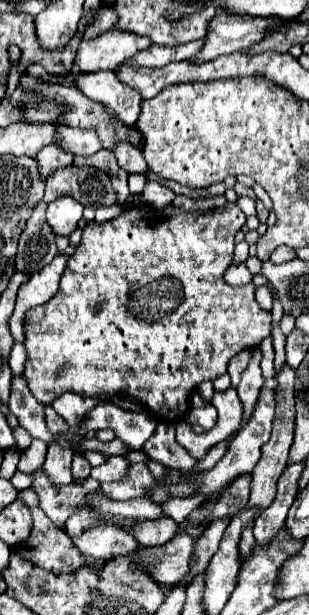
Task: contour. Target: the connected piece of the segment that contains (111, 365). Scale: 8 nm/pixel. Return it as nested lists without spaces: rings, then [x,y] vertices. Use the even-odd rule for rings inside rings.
[[[130,203],[112,221],[104,221],[104,223],[94,223],[92,221],[92,223],[88,223],[84,227],[82,243],[76,247],[76,253],[70,257],[70,261],[66,265],[66,271],[62,275],[58,293],[48,303],[26,311],[26,315],[24,315],[24,335],[26,335],[24,347],[26,347],[28,359],[26,359],[26,365],[24,365],[24,377],[28,381],[28,389],[32,391],[32,395],[42,405],[50,405],[54,401],[54,393],[58,397],[66,391],[88,395],[88,397],[94,397],[94,399],[130,397],[130,399],[136,399],[138,403],[142,403],[156,417],[168,419],[168,423],[178,423],[178,421],[184,419],[184,415],[188,415],[188,411],[190,411],[190,393],[200,383],[214,381],[220,375],[224,375],[226,369],[228,369],[228,361],[238,351],[252,349],[262,339],[266,339],[270,335],[270,313],[264,311],[256,303],[256,299],[254,299],[256,287],[252,283],[248,283],[244,287],[230,287],[222,279],[224,269],[232,263],[234,235],[246,223],[246,215],[240,211],[240,207],[236,203],[226,203],[224,207],[218,207],[218,209],[212,209],[212,211],[200,211],[200,213],[192,211],[192,213],[188,213],[188,211],[176,211],[174,205],[166,205],[160,211],[164,213],[164,217],[150,219],[146,207],[142,207],[140,203]]]

